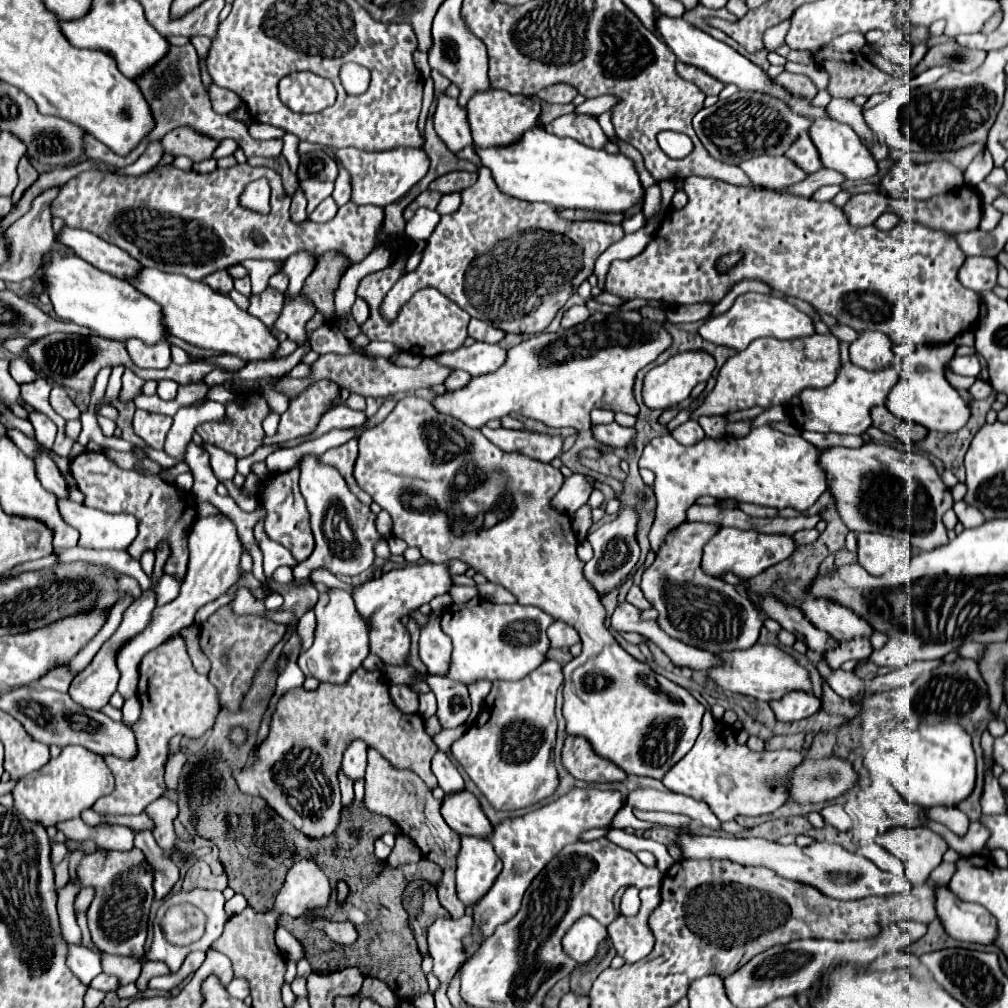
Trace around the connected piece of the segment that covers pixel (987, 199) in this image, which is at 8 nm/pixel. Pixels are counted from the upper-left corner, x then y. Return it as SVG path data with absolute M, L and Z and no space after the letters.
M986 181L978 183L976 191L979 192L983 204L992 204L999 194L1001 194L1001 188L999 190L999 188L988 185Z

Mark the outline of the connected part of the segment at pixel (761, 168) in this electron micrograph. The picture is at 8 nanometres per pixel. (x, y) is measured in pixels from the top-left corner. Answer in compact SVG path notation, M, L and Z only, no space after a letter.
M760 155L752 157L748 161L742 161L738 165L754 185L770 187L770 189L784 189L790 185L796 185L804 181L808 175L802 173L802 169L788 161L788 157L772 157L772 155Z

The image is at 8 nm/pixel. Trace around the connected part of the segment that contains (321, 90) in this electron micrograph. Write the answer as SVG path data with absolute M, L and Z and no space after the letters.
M296 71L284 77L278 85L280 101L296 113L316 113L336 101L332 81L316 73Z

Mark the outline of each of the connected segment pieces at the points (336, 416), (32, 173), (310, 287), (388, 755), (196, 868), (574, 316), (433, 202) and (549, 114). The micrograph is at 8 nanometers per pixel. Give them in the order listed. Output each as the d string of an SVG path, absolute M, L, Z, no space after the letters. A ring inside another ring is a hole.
M344 403L334 407L332 413L328 411L322 421L318 423L316 431L312 433L314 437L320 437L324 433L328 433L330 429L350 429L350 427L358 427L366 421L366 413L364 411L356 411L356 409L348 409Z
M28 157L20 159L20 163L18 163L18 177L20 177L20 181L18 181L18 185L14 189L14 195L12 195L14 205L16 205L16 201L20 201L20 197L24 195L24 191L38 179L38 171L30 165Z
M328 253L326 257L322 257L322 263L316 265L318 269L314 269L310 273L310 279L306 281L306 293L308 297L314 301L316 309L322 311L328 321L334 319L334 287L338 285L336 281L340 279L340 273L342 269L348 267L348 263L334 255L334 253Z
M364 667L356 669L350 677L350 681L346 685L320 685L316 691L306 691L302 687L288 691L278 707L276 713L272 717L272 725L270 725L270 735L268 739L262 743L262 747L258 749L258 759L256 763L248 769L248 771L238 771L236 773L236 783L238 789L246 795L256 795L256 797L264 797L264 801L268 801L268 805L288 823L292 823L298 831L302 831L308 837L330 837L340 821L340 783L338 783L338 769L342 765L342 755L344 755L344 747L348 747L352 741L356 739L364 739L364 743L372 749L376 749L380 755L384 755L386 761L390 761L392 767L396 769L408 769L414 771L428 789L436 787L436 777L430 771L430 761L436 755L438 747L434 743L434 739L426 733L424 727L424 719L414 713L414 715L406 715L402 713L394 701L390 699L388 693L388 683L384 685L384 675L380 671L366 671ZM286 759L286 799L284 799L284 789L278 783L276 777L276 765L282 763Z
M196 861L190 871L186 873L184 877L184 883L182 883L182 889L184 891L192 891L196 887L202 887L202 889L216 889L216 887L226 887L226 875L212 875L210 873L210 867L204 863L204 861Z
M574 305L574 307L570 307L568 311L564 311L564 317L562 317L562 321L560 321L560 327L564 327L564 329L574 327L574 325L582 323L582 321L588 319L588 317L590 317L590 311L588 311L586 305Z
M422 191L408 207L406 207L406 211L404 211L404 215L406 215L406 219L412 219L414 217L414 213L420 209L420 207L426 207L426 209L436 209L436 205L438 205L438 201L440 201L440 193L436 193L436 191Z
M532 97L534 101L538 101L542 105L542 113L540 113L540 125L548 125L550 121L554 121L560 115L572 113L574 111L574 103L566 103L566 105L544 105L544 101L540 101L540 97Z

